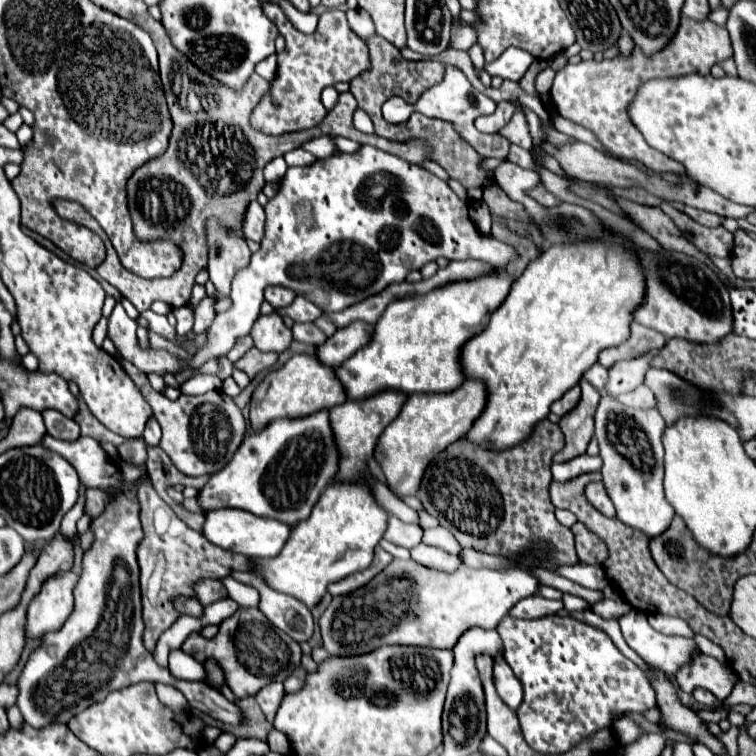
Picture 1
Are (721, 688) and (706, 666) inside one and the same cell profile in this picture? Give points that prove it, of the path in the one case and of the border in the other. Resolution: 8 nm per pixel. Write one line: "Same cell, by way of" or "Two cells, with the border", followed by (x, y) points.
Same cell, by way of (718, 675)

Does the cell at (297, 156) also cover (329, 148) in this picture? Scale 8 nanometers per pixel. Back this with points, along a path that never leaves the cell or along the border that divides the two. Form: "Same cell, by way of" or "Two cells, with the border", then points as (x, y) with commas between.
Two cells, with the border (301, 148), (303, 148), (305, 151), (314, 154), (316, 159)

